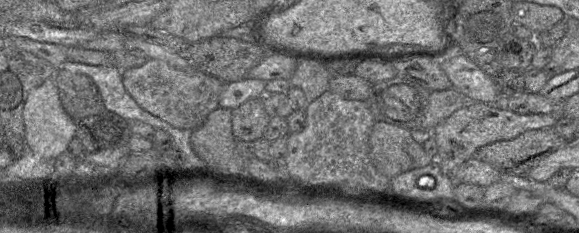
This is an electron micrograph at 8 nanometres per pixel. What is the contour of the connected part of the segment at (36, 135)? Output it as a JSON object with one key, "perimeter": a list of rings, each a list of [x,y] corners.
{"perimeter":[[[47,79],[30,91],[23,108],[23,121],[25,144],[40,158],[56,159],[66,151],[76,134],[76,124],[64,110],[57,86],[52,79]]]}

